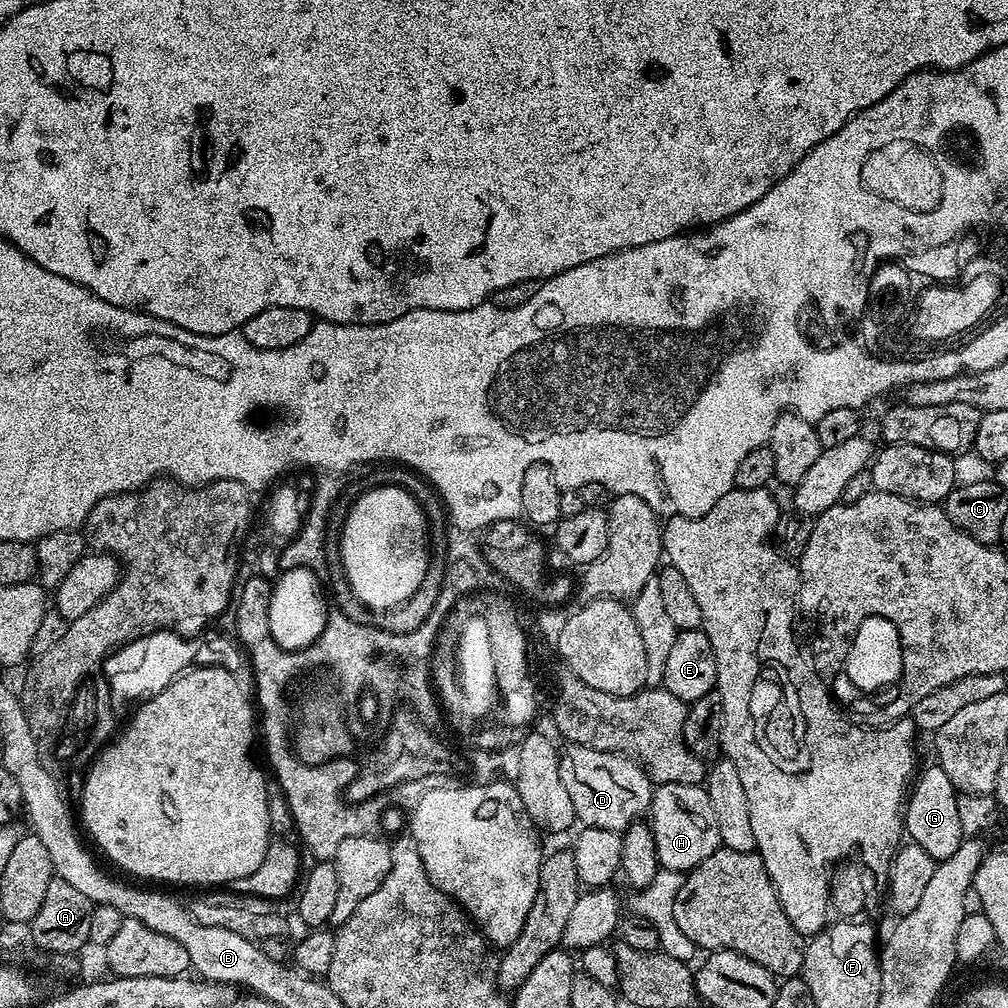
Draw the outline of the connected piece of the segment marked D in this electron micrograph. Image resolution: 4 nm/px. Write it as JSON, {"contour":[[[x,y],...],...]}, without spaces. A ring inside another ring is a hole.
{"contour":[[[568,742],[559,749],[560,773],[562,782],[566,786],[566,791],[570,793],[570,802],[574,802],[574,814],[577,821],[583,827],[597,827],[598,830],[608,830],[616,833],[623,833],[625,828],[637,823],[640,816],[649,811],[652,807],[653,781],[647,772],[626,756],[621,756],[618,752],[603,752],[597,748],[592,748],[589,744],[578,744]]]}

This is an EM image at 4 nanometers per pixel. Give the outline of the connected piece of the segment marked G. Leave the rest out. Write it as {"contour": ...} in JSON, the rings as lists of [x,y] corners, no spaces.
{"contour":[[[932,762],[929,768],[922,768],[919,769],[918,779],[911,785],[906,796],[906,807],[902,812],[904,832],[911,843],[922,846],[922,850],[926,850],[930,858],[939,862],[950,858],[950,854],[958,850],[958,846],[966,837],[962,822],[958,819],[958,793],[950,778],[946,778],[946,770],[942,770],[936,762]]]}

